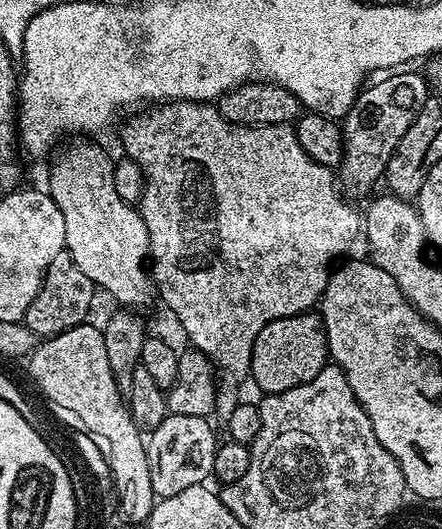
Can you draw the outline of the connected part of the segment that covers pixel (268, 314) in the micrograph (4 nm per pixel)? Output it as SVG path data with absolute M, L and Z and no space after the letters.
M165 102L152 105L148 110L151 110L148 114L133 119L124 128L122 153L134 160L143 173L143 195L137 209L145 220L145 232L149 232L149 269L152 278L155 279L158 301L164 302L171 309L172 316L187 333L187 338L191 341L188 343L211 359L218 382L215 410L225 416L233 412L235 405L241 401L239 385L248 381L251 349L253 340L257 340L257 332L261 332L261 328L265 328L265 324L273 320L305 314L314 311L320 305L333 267L344 257L342 254L350 248L351 241L358 234L360 237L361 214L346 202L348 199L341 193L341 183L336 171L330 166L317 164L317 160L313 160L307 155L305 148L301 148L301 140L295 134L294 125L238 126L226 122L218 105L209 102Z

